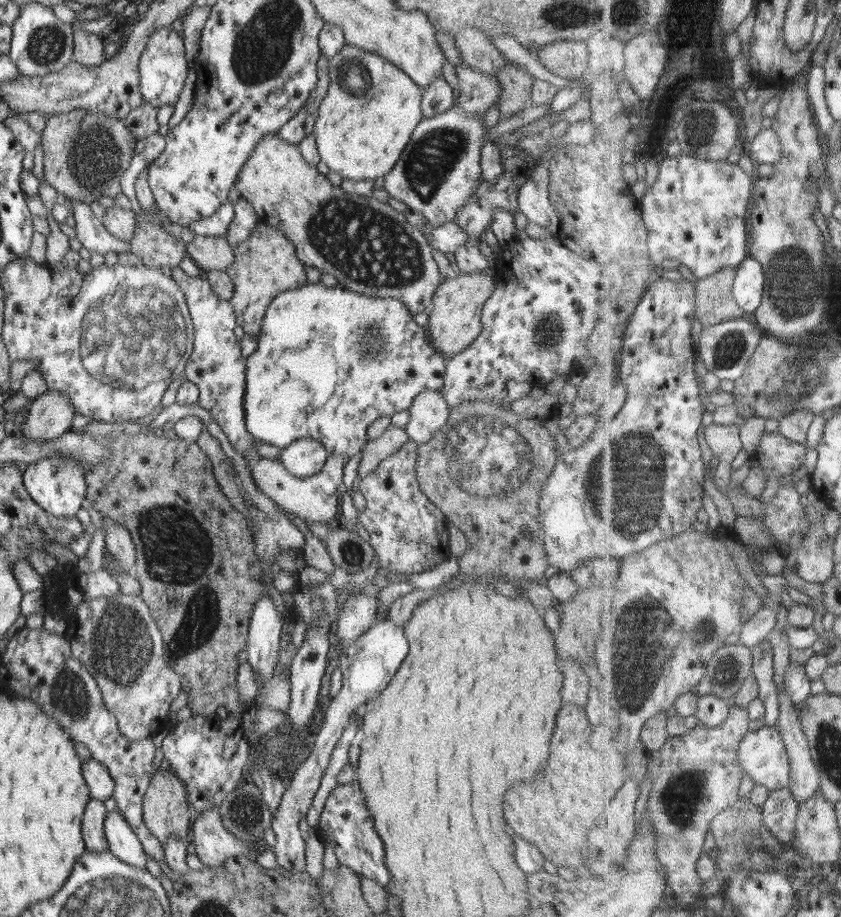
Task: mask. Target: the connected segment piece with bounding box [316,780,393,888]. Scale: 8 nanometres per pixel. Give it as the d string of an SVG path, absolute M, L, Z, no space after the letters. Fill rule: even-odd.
M358 780L337 784L330 792L316 827L322 842L334 848L337 859L348 866L358 876L376 880L382 887L393 882L391 873L386 867L386 851L384 841L374 829L374 817L364 801L364 795Z

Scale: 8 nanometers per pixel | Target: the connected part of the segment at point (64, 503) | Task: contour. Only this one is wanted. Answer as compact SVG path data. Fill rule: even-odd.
M53 454L33 464L23 474L23 485L28 494L42 509L56 517L76 517L78 509L84 506L87 498L86 469L80 466L73 456L66 458Z

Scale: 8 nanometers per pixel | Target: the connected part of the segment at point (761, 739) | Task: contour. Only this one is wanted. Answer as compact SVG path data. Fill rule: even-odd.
M765 724L761 729L750 732L740 746L740 759L742 767L757 784L768 785L772 790L783 789L792 784L792 757L778 726Z

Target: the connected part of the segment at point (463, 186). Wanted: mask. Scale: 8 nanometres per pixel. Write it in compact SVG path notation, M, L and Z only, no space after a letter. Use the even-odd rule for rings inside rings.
M456 106L432 118L422 118L400 160L384 177L383 188L390 197L424 215L432 228L453 222L458 208L466 206L470 194L474 194L482 182L480 158L485 130L483 119L468 115Z

